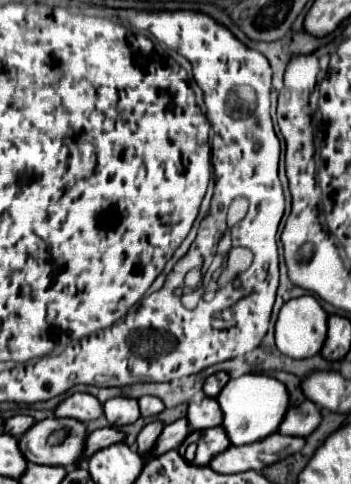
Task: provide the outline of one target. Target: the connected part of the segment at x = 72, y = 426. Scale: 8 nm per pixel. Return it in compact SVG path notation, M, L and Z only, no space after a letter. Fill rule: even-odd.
M51 418L51 420L41 420L37 422L23 438L19 438L19 446L23 446L23 454L27 454L29 462L35 464L51 464L51 466L77 466L83 460L83 446L87 442L87 424L79 422L75 418ZM63 432L59 442L51 442L51 436Z

